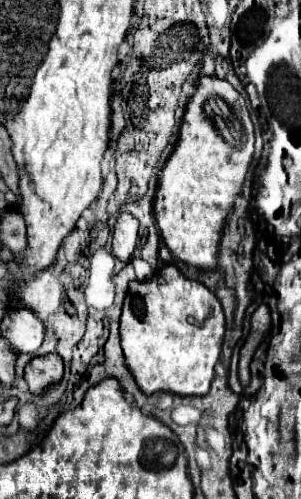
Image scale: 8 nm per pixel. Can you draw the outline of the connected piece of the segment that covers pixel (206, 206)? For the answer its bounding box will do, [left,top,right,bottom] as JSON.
[153,75,253,269]

